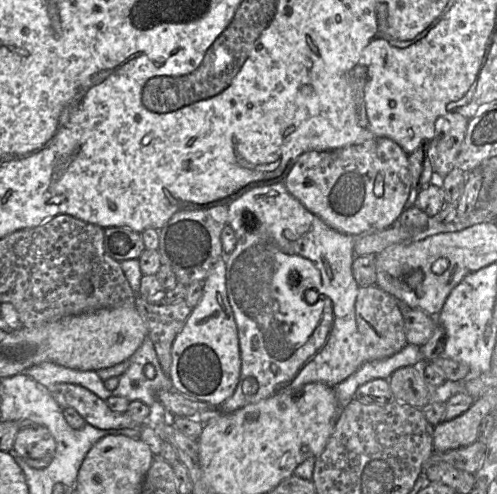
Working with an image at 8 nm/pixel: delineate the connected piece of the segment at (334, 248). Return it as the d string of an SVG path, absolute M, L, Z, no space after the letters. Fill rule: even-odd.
M284 182L254 186L233 200L228 205L228 225L232 227L237 238L235 249L226 255L225 259L227 295L238 330L241 373L235 392L220 405L225 413L234 412L276 393L293 390L308 383L321 382L335 387L367 362L367 350L358 331L355 318L355 301L359 285L356 283L352 272L352 264L356 257L354 253L355 237L353 235L333 229L311 213L288 192Z

